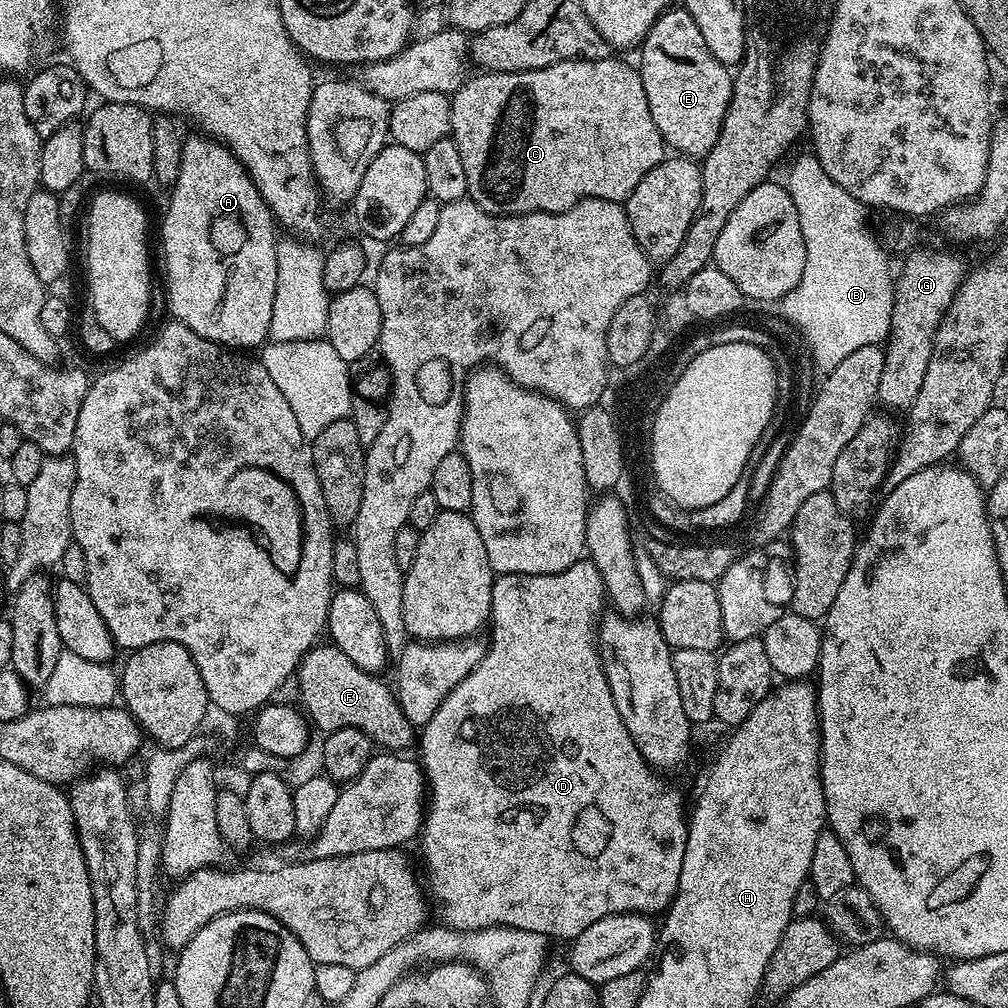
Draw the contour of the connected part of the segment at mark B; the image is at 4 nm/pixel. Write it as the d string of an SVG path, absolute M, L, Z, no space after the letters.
M815 154L807 155L798 157L789 166L786 179L794 210L798 210L798 226L802 226L806 270L802 270L798 286L779 301L778 308L804 335L821 373L827 374L854 350L887 341L892 331L896 286L894 268L892 272L888 265L889 253L877 233L875 236L868 229L869 213L865 205L846 194L822 170Z

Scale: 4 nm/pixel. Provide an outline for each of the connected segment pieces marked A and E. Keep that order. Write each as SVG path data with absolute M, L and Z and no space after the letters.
M203 134L195 135L185 139L180 173L171 185L172 197L160 224L164 268L168 271L168 308L179 323L210 342L233 350L259 349L269 339L270 313L274 310L278 228L272 211L236 155L225 144Z
M701 35L699 40L700 43L647 48L643 86L650 114L665 145L673 153L693 158L703 158L714 142L718 142L726 110L732 101L734 79L731 69L718 62Z

